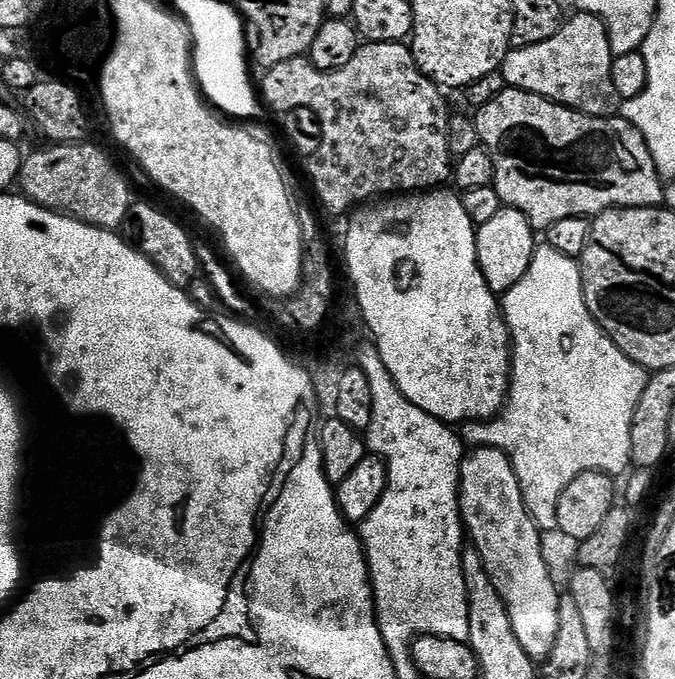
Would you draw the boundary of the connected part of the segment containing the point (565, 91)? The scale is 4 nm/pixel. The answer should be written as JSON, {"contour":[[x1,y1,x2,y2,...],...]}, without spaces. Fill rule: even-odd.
{"contour":[[577,11,576,17,565,19,564,24,554,34,554,38,546,38,546,42,538,42,534,46,525,48,513,47,502,65,504,84,509,88,521,88,530,94,538,94,542,98,552,100,567,108,585,112,591,116,614,116,620,111,622,103,620,95,614,90,610,78,612,69,612,51,608,41,608,31,604,21,589,12]]}

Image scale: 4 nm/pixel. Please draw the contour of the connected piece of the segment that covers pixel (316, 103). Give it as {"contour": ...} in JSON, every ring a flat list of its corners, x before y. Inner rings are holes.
{"contour":[[365,43,346,66,333,72,318,70,311,60,301,58,278,62,278,66,267,69,263,76,268,88,296,88,295,103,309,108,322,126,322,146,307,161,308,176,316,187,317,198,330,211,351,213,357,206,377,198,436,190,447,185,444,184,447,180,449,183,454,157,448,141,450,111,444,101,445,93,439,84,422,74,407,43]]}

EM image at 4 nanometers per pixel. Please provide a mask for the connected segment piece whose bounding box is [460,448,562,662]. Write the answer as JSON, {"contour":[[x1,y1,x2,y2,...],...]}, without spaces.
{"contour":[[472,448,460,463,460,519,471,547,478,550,482,566,486,566,486,574,490,574,490,582,494,582,494,590,498,590,508,607,518,642,528,657,534,662,542,662,549,656,558,638,558,606,562,592,561,589,556,589,556,584,552,581,552,572,548,569,548,560,540,545,542,533,526,510,514,466,500,448]]}

